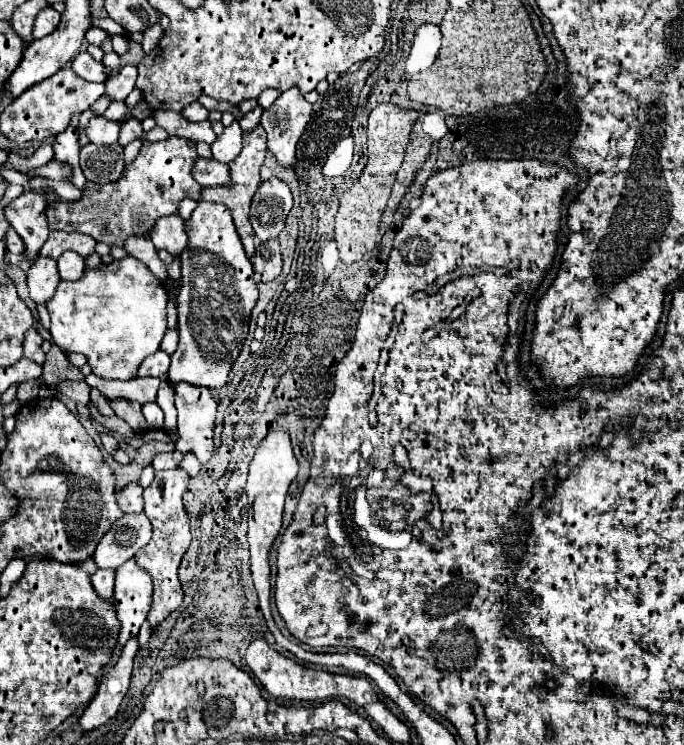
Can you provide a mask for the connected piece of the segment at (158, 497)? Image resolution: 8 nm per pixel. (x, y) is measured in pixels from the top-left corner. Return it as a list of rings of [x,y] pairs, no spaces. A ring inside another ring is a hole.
[[[177,467],[171,471],[157,471],[153,483],[143,491],[143,499],[145,499],[143,513],[147,515],[147,519],[153,525],[153,537],[141,551],[137,551],[135,559],[137,559],[137,565],[151,575],[153,585],[155,585],[153,605],[147,615],[151,629],[161,625],[161,621],[165,617],[169,617],[183,601],[183,589],[177,579],[177,569],[179,569],[181,557],[185,555],[185,551],[191,543],[189,519],[187,519],[187,513],[185,513],[185,507],[181,501],[181,495],[187,491],[187,483],[189,483],[189,475]]]

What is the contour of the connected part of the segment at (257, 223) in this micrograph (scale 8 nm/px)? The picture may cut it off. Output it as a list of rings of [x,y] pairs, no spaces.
[[[273,177],[261,183],[251,203],[251,225],[261,243],[277,239],[285,227],[285,219],[291,211],[293,197],[289,187]]]

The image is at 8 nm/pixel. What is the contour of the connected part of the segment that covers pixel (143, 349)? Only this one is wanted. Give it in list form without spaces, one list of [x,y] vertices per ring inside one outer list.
[[[135,257],[115,259],[109,265],[99,269],[85,269],[85,275],[79,281],[61,281],[57,293],[47,301],[51,317],[51,335],[53,343],[63,351],[75,351],[87,357],[91,373],[103,379],[129,381],[137,377],[137,367],[141,361],[155,353],[161,345],[161,339],[167,331],[167,293],[163,283]]]

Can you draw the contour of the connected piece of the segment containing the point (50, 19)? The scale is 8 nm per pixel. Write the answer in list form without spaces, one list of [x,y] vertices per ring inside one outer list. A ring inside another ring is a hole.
[[[45,7],[37,19],[35,19],[35,27],[33,27],[33,35],[35,37],[45,37],[45,35],[51,35],[57,25],[61,21],[61,13],[57,13],[53,7]]]

